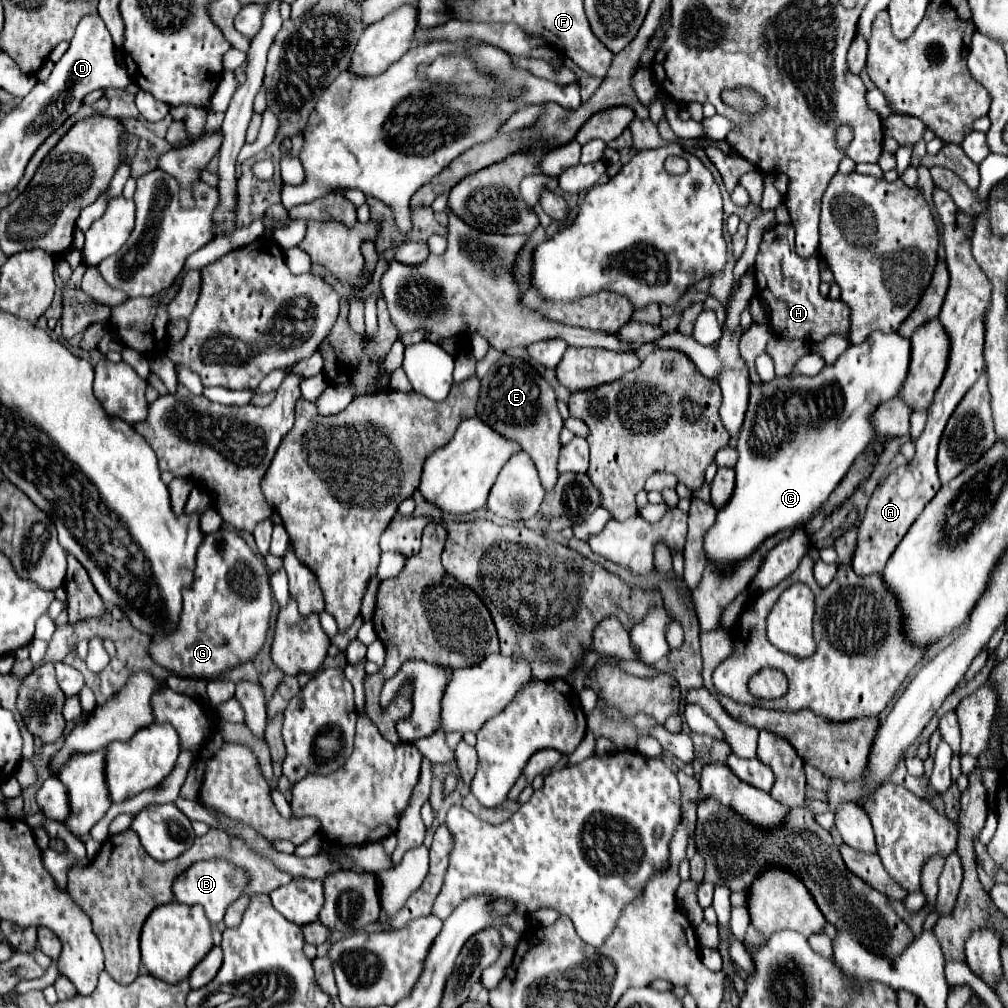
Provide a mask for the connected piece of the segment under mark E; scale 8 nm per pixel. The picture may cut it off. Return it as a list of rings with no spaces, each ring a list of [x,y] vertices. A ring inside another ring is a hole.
[[[502,355],[486,377],[482,379],[480,399],[478,399],[478,417],[496,429],[500,435],[506,435],[508,439],[516,439],[524,453],[530,455],[534,461],[540,481],[546,491],[550,491],[556,485],[558,471],[558,453],[560,453],[560,429],[564,427],[564,421],[556,407],[556,393],[552,385],[526,361]]]

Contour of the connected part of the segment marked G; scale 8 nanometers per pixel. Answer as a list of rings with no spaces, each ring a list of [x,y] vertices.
[[[218,529],[210,535],[204,535],[204,541],[196,553],[194,581],[182,591],[182,613],[174,631],[166,635],[154,635],[148,647],[148,655],[154,657],[154,663],[172,671],[178,677],[188,679],[216,679],[226,671],[254,661],[266,641],[272,613],[272,589],[270,589],[270,571],[266,563],[260,561],[246,541],[232,529]]]

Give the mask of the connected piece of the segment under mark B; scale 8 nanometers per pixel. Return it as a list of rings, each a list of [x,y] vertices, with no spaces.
[[[208,859],[208,861],[198,861],[192,867],[188,867],[176,881],[174,881],[174,895],[178,903],[184,905],[202,905],[206,917],[212,923],[220,923],[224,919],[226,909],[244,895],[246,885],[250,883],[250,875],[244,869],[238,869],[230,861],[222,859]]]

